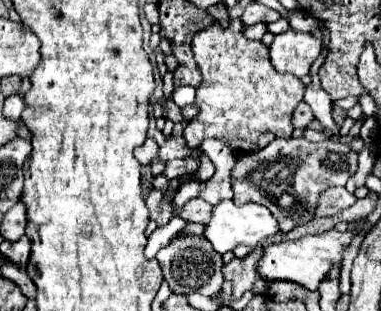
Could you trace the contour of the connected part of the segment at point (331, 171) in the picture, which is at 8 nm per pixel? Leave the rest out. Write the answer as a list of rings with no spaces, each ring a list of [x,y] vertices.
[[[273,139],[267,147],[255,153],[235,155],[231,185],[235,191],[233,203],[261,203],[279,221],[281,231],[291,231],[313,217],[317,197],[327,187],[343,185],[357,171],[357,153],[349,145],[327,139],[321,143],[299,139]]]

